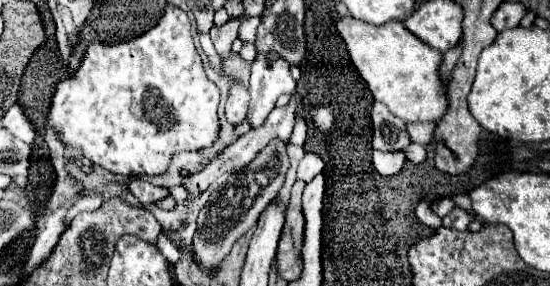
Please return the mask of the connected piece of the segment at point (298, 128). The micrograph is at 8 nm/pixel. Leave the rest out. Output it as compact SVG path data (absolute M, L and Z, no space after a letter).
M295 123L295 129L293 129L293 133L291 133L289 143L293 143L293 145L303 145L303 143L305 143L305 137L307 137L307 125L305 125L305 123Z

